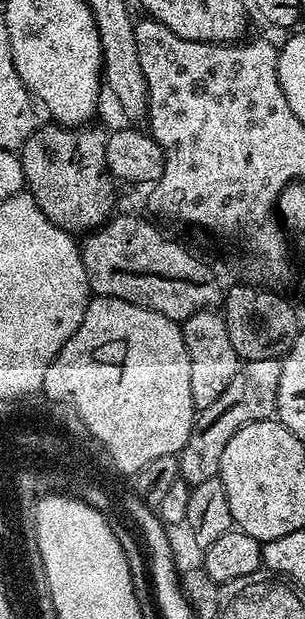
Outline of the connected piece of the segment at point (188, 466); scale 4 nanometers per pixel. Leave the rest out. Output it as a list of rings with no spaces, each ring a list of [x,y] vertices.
[[[280,359],[246,360],[238,367],[235,378],[227,382],[227,390],[223,390],[223,394],[219,394],[219,398],[215,398],[211,406],[200,409],[193,433],[181,447],[177,462],[180,479],[186,485],[192,486],[199,482],[218,479],[223,449],[226,448],[229,439],[243,426],[270,419],[276,413],[280,373]]]

